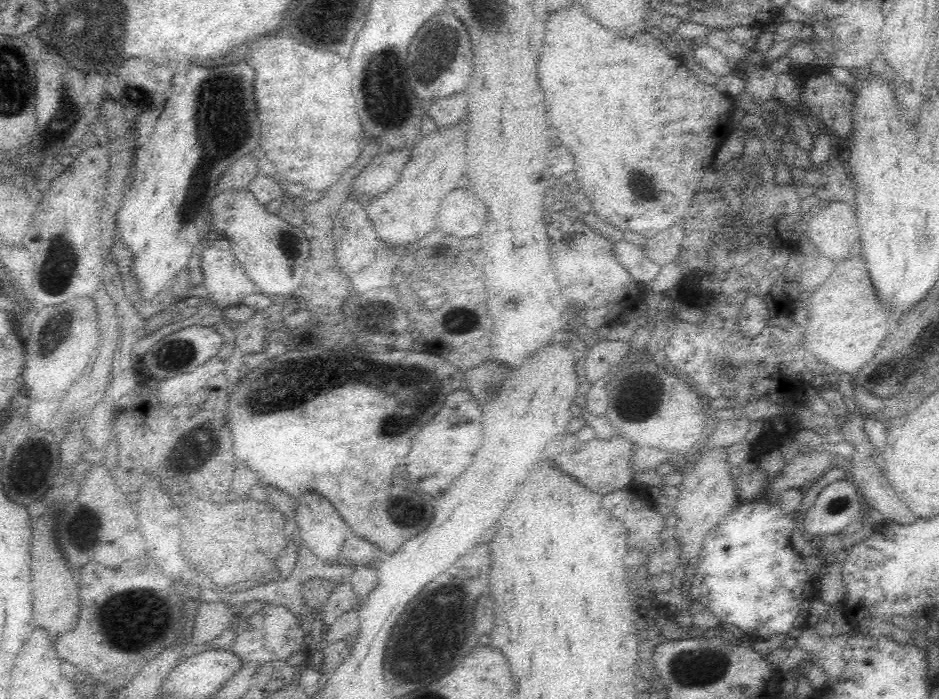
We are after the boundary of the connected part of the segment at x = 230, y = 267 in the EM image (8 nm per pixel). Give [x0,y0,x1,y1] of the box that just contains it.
[197,248,259,308]

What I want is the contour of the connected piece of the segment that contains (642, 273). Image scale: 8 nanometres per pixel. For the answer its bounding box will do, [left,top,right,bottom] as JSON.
[612,239,661,282]

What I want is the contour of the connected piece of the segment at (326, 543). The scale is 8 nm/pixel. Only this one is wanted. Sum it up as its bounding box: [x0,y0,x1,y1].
[293,494,350,564]

